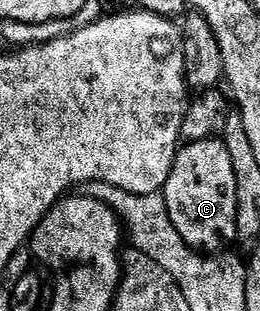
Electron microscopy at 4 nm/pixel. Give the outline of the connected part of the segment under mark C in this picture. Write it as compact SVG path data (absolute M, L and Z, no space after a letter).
M221 139L183 143L161 193L166 200L172 226L176 226L180 238L184 238L187 246L195 252L222 254L229 244L239 243L236 169L232 166L228 146Z

